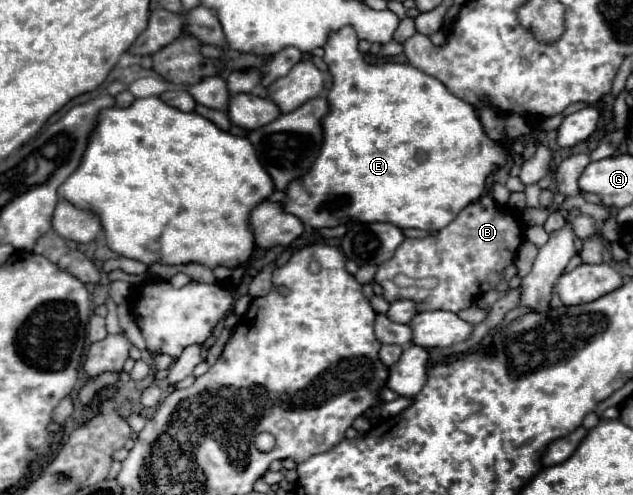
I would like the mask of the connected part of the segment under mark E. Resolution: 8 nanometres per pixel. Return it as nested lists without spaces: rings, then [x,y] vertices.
[[[346,25],[336,33],[330,33],[328,43],[324,45],[324,63],[328,65],[328,73],[332,77],[332,87],[326,93],[326,101],[328,101],[328,113],[322,117],[322,131],[324,131],[324,141],[318,153],[318,159],[312,163],[310,171],[306,175],[302,175],[302,179],[294,179],[288,183],[286,189],[286,197],[282,199],[282,209],[294,217],[298,217],[304,227],[310,229],[322,229],[322,227],[338,227],[346,221],[360,221],[360,223],[392,223],[400,229],[406,227],[416,227],[416,229],[428,229],[428,231],[438,231],[442,227],[446,227],[466,205],[474,203],[480,199],[480,195],[484,193],[486,187],[486,177],[498,167],[504,165],[506,161],[506,153],[504,149],[486,137],[480,119],[476,117],[476,111],[472,105],[468,105],[466,101],[458,99],[456,95],[452,95],[438,79],[434,79],[432,75],[426,75],[422,71],[418,71],[416,67],[412,67],[410,63],[380,63],[380,65],[370,65],[364,61],[362,51],[358,49],[358,37],[356,31]]]

